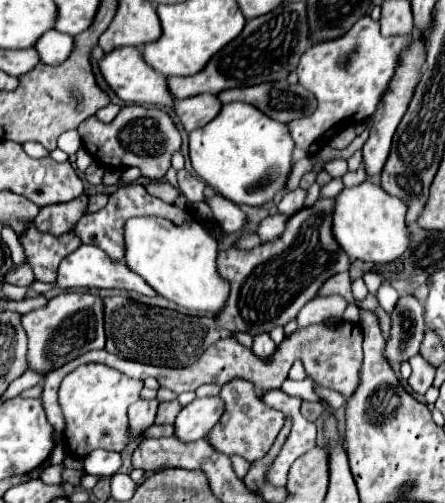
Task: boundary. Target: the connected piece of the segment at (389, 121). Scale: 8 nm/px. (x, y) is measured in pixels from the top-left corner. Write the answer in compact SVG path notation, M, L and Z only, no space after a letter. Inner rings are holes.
M415 39L411 43L411 47L403 53L403 59L397 67L397 73L395 73L395 79L391 81L391 87L387 89L385 97L381 99L379 103L379 109L377 113L373 115L373 125L371 125L371 135L367 139L367 143L363 145L363 169L367 173L367 181L375 181L379 177L379 173L383 171L383 165L387 161L387 155L389 155L389 147L391 147L391 137L403 117L403 113L407 111L407 105L411 101L411 95L413 95L413 89L415 85L419 83L419 75L421 75L421 67L425 63L425 41L419 43L419 39Z

